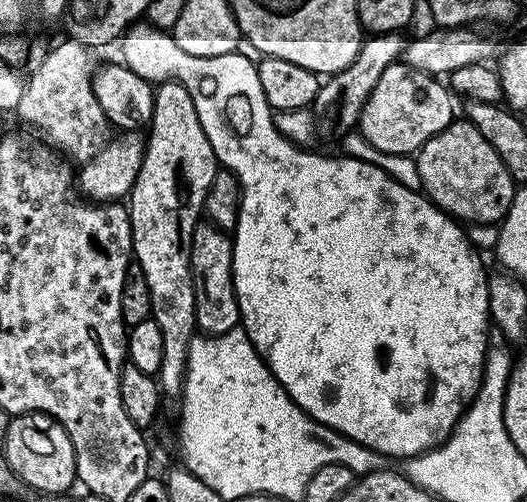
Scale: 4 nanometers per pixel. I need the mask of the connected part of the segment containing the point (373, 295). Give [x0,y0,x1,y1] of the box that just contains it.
[121,23,489,459]

